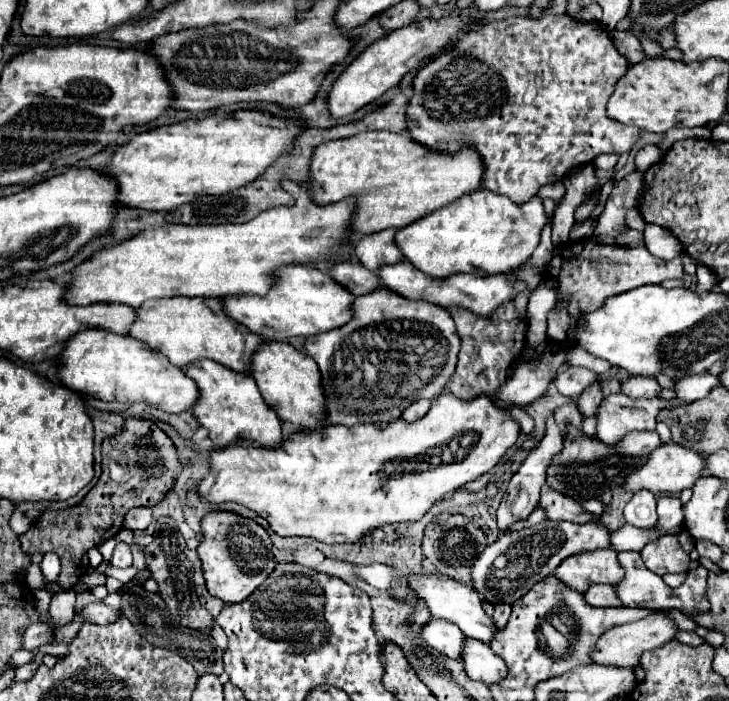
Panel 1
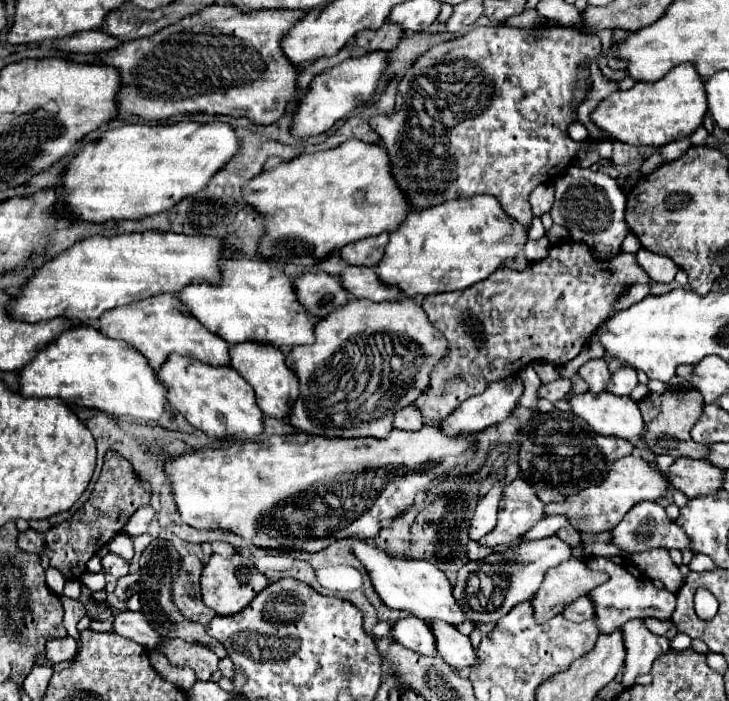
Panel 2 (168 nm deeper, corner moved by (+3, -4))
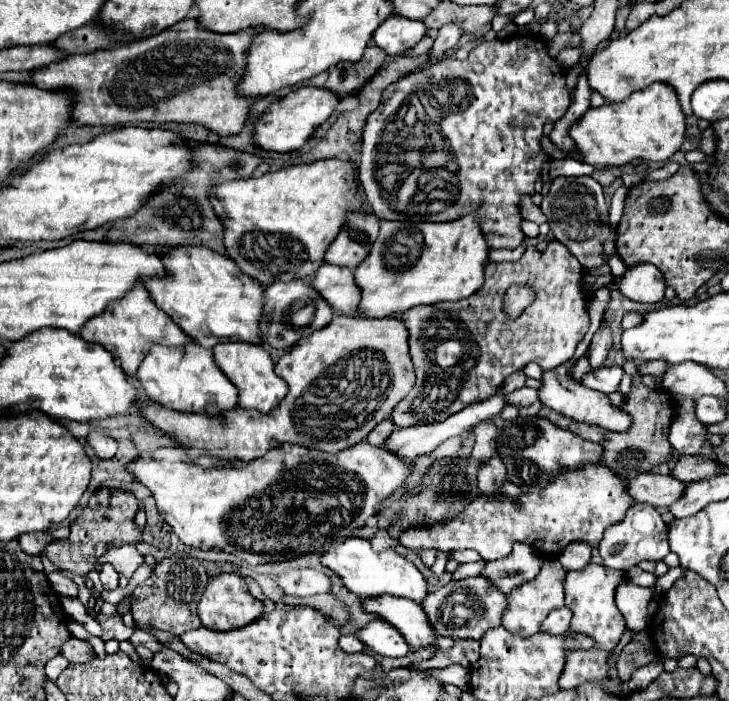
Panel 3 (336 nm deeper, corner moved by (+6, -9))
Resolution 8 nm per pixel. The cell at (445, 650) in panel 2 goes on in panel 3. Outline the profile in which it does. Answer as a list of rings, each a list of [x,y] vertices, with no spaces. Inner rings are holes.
[[[382,595],[380,599],[366,599],[362,605],[366,611],[378,613],[384,621],[394,625],[414,649],[438,651],[438,647],[434,647],[438,635],[418,603],[412,603],[410,599]]]

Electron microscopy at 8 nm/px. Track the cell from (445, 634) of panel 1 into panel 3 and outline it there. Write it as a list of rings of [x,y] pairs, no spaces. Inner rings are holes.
[[[376,619],[372,623],[368,623],[358,637],[364,641],[364,645],[368,649],[372,649],[376,655],[384,655],[384,657],[402,657],[412,653],[412,647],[406,643],[404,635],[400,635],[400,631],[396,631],[396,627],[384,623],[384,619]]]

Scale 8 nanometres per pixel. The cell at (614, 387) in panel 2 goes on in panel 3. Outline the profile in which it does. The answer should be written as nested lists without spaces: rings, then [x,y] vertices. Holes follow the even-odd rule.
[[[602,367],[600,371],[590,371],[582,379],[582,385],[596,389],[596,391],[602,391],[602,393],[616,393],[622,377],[624,377],[622,367]]]

